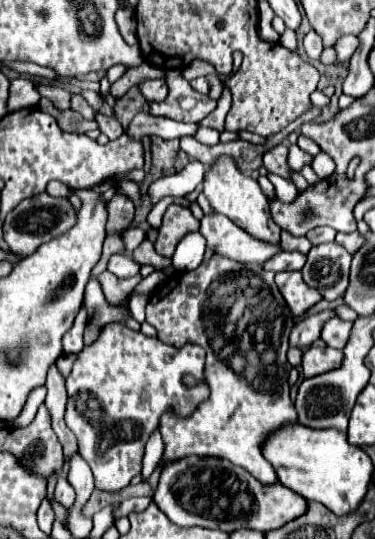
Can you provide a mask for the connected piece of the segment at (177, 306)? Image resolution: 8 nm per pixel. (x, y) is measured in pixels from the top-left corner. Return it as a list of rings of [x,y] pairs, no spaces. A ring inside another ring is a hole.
[[[213,254],[209,262],[201,264],[191,272],[175,272],[163,286],[159,286],[147,304],[147,322],[157,330],[159,340],[163,344],[171,344],[181,348],[185,344],[197,344],[207,352],[205,358],[205,374],[203,380],[209,388],[209,398],[201,402],[191,416],[177,416],[171,408],[161,416],[159,430],[165,442],[165,454],[153,476],[147,480],[153,488],[159,482],[159,472],[165,460],[177,460],[183,456],[213,456],[225,458],[235,466],[243,466],[249,470],[259,482],[273,484],[275,470],[261,454],[261,440],[267,438],[269,432],[281,428],[287,422],[297,420],[295,406],[289,398],[287,376],[293,368],[287,362],[289,334],[295,326],[293,314],[283,300],[273,274],[265,272],[259,264],[241,264],[225,256]]]

